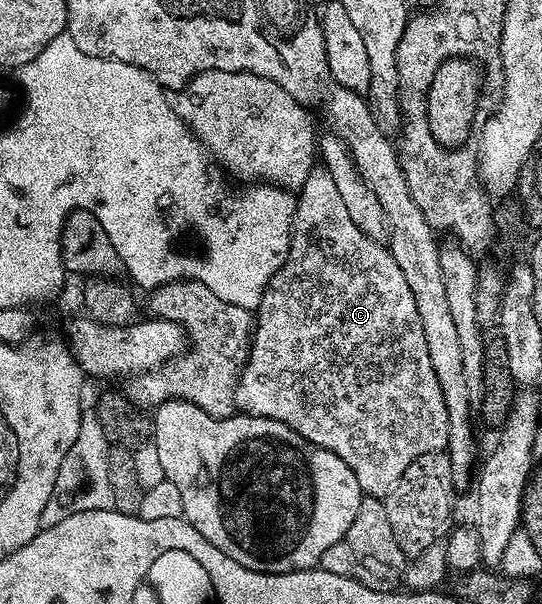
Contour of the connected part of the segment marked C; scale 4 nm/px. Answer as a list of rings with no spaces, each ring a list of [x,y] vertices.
[[[316,165],[310,170],[308,181],[304,181],[304,185],[297,192],[294,204],[294,224],[290,230],[290,252],[284,261],[284,265],[272,277],[272,281],[266,287],[266,292],[262,294],[260,305],[256,308],[254,337],[250,340],[250,349],[246,356],[246,366],[242,368],[242,373],[238,377],[238,383],[234,386],[234,405],[243,415],[255,415],[256,417],[268,417],[276,421],[284,421],[284,425],[288,425],[288,429],[300,433],[300,437],[304,437],[312,445],[336,453],[336,457],[340,457],[340,461],[344,461],[344,465],[348,465],[348,469],[352,469],[352,473],[356,473],[356,481],[360,481],[360,489],[363,496],[366,497],[384,497],[387,495],[392,489],[392,485],[396,485],[396,481],[400,481],[400,473],[404,473],[404,469],[408,469],[408,465],[412,465],[412,461],[416,461],[416,457],[420,457],[420,453],[445,451],[450,440],[448,409],[444,403],[444,393],[440,389],[440,381],[436,381],[436,369],[432,369],[432,360],[428,358],[428,344],[424,341],[424,325],[420,325],[420,313],[416,313],[416,300],[412,297],[412,289],[408,289],[408,281],[404,281],[404,273],[400,273],[400,265],[396,265],[389,246],[383,245],[379,240],[368,237],[363,231],[356,229],[356,221],[352,221],[348,208],[346,208],[344,201],[340,198],[340,192],[336,190],[336,184],[332,181],[332,173],[328,173],[325,167],[321,165]]]

